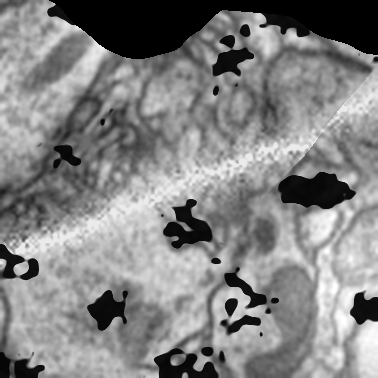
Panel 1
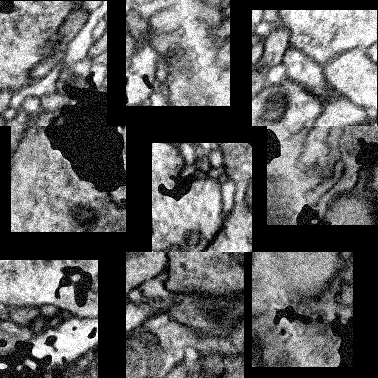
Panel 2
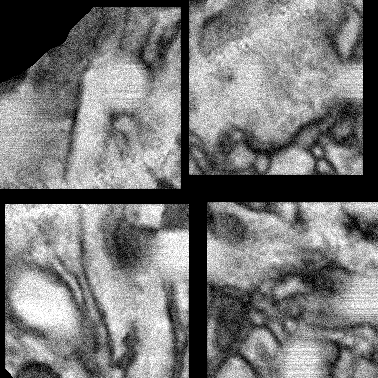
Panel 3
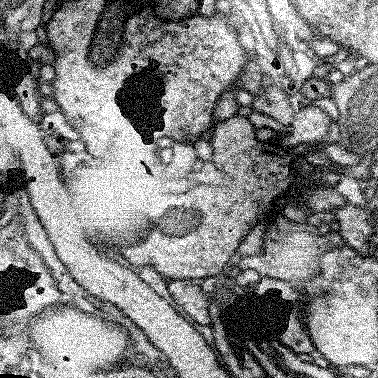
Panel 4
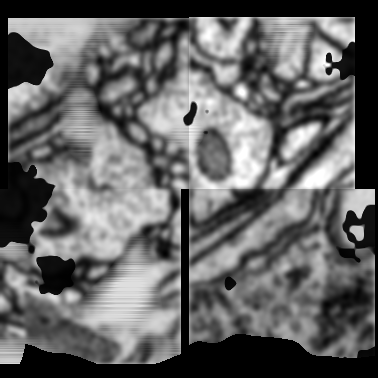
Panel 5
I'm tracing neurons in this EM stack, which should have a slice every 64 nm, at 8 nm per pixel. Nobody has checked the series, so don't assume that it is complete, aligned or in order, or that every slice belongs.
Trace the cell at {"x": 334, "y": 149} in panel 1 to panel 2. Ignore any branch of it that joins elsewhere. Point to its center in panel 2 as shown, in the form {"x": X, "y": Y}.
{"x": 277, "y": 75}

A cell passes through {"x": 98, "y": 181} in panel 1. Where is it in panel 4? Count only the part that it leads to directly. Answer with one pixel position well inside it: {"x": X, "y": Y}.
{"x": 272, "y": 102}

